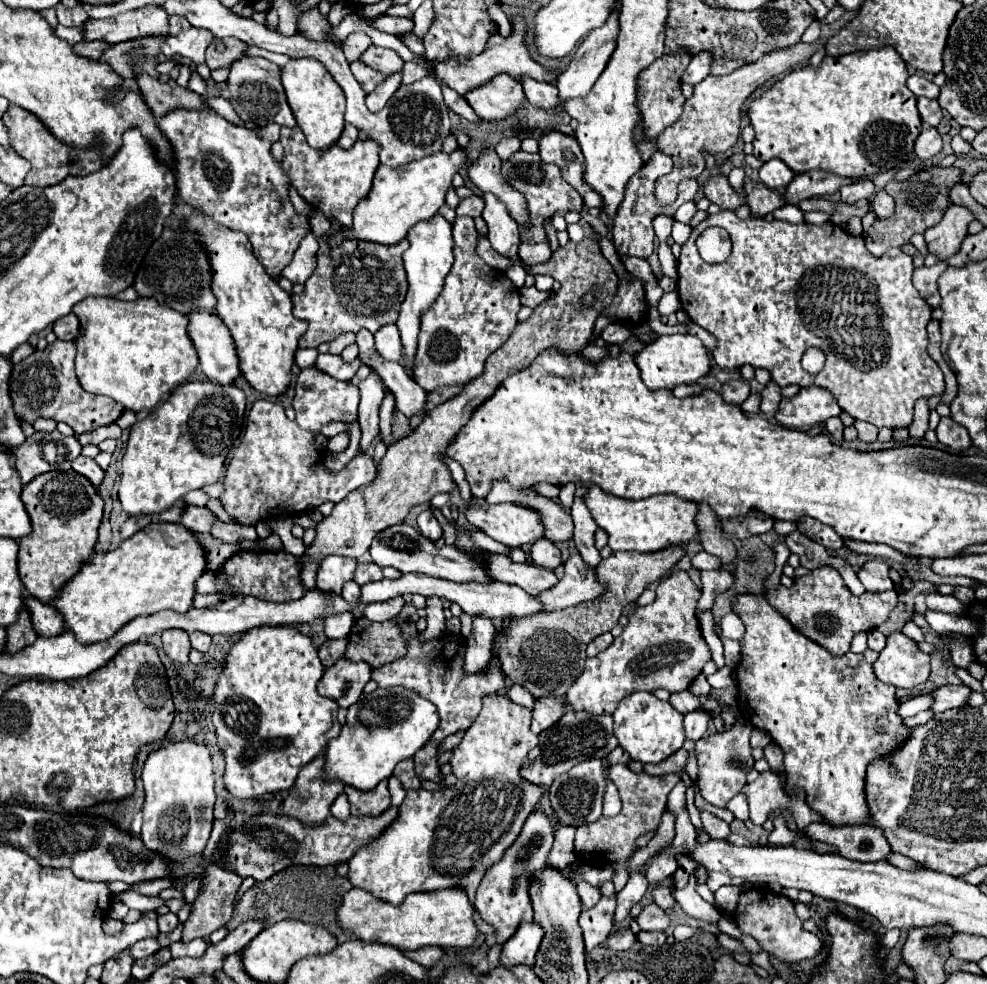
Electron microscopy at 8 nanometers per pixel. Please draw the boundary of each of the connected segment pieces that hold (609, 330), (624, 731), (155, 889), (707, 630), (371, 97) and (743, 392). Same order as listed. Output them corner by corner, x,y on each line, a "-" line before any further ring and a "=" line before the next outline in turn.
614,322
614,324
606,326
600,332
600,336
606,340
606,344
618,344
620,346
624,340
630,338
630,328
626,324
622,324
622,322
=
634,692
628,694
612,714
614,732
618,738
618,746
624,748
632,760
640,760
642,764
658,764
672,756
684,744
682,730
682,714
670,706
670,702
658,700
650,692
=
158,878
158,880
150,880
150,882
140,882
140,884
132,884
130,890
132,892
138,892
138,894
144,894
144,896
158,896
162,890
170,888
172,886
172,880
168,882
166,878
=
702,610
702,614
698,616
698,622
702,626
702,636
712,636
716,634
716,622
714,622
714,616
710,610
=
394,74
394,76
386,76
386,80
372,92
366,96
366,106
370,112
380,112
380,108
386,106
386,102
390,100
390,96
398,90
402,80
402,74
=
728,380
726,384
722,384
722,390
720,390
724,402
728,404
734,404
734,406
740,406
748,394
750,394
750,386
748,382
744,380

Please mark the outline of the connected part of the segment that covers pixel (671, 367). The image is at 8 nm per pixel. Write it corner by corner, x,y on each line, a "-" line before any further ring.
672,334
672,336
658,336
654,342
650,342
638,356
636,364
640,368
642,380
650,390
668,388
672,390
676,384
694,384
698,378
706,376
710,372
710,354
704,348
704,344
690,334

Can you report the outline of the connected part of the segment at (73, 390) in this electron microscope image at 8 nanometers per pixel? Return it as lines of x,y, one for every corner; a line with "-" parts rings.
56,340
54,344
48,344
46,350
36,350
26,360
14,364
10,394
14,400
16,416
20,420
34,422
36,418
54,418
58,422
66,422
76,434
116,422
124,406
108,396
96,396
84,392
84,388
80,388
80,382
76,380
74,358
76,358
76,344

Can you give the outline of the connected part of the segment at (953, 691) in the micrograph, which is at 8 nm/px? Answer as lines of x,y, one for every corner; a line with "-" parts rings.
942,686
938,690
934,690
934,704
932,710
934,712
944,712
948,708
964,708
968,704
968,696
970,696
970,688
968,686

